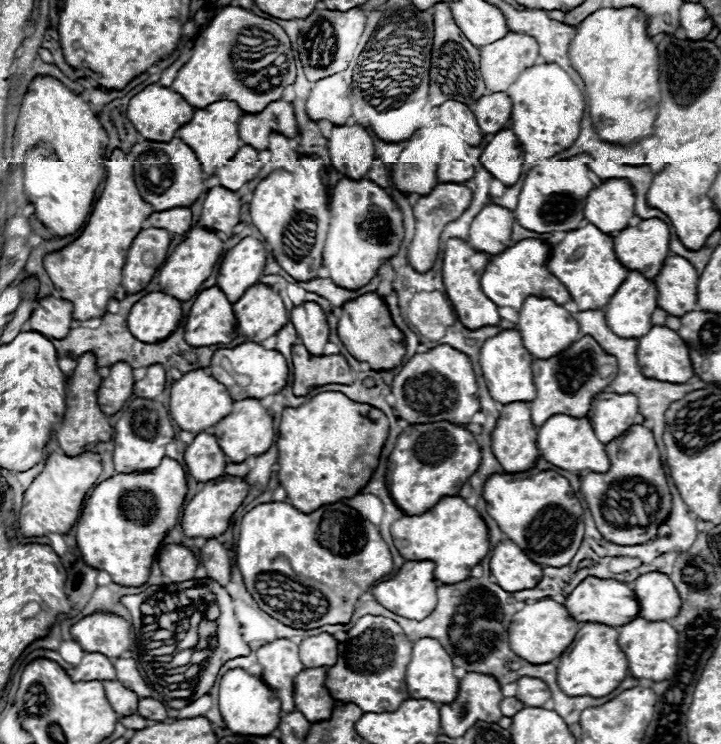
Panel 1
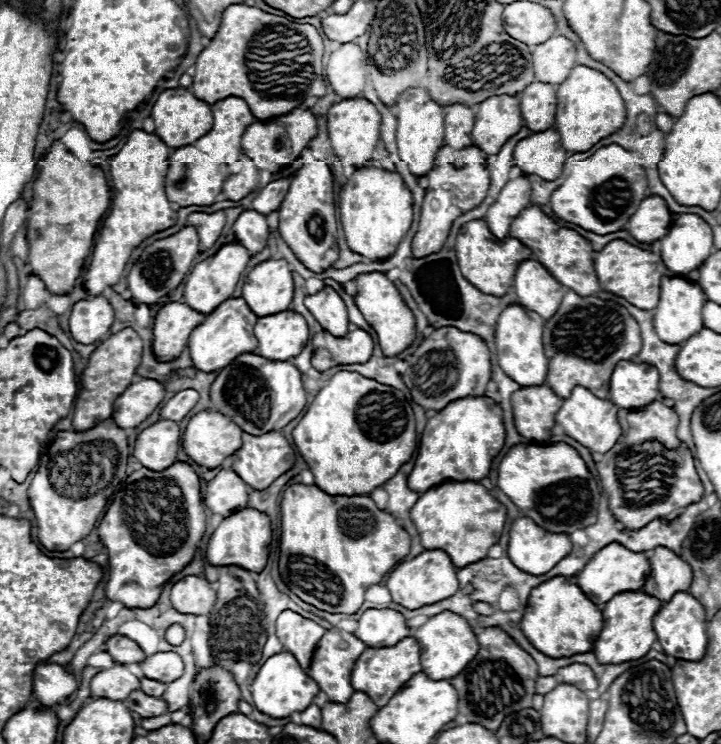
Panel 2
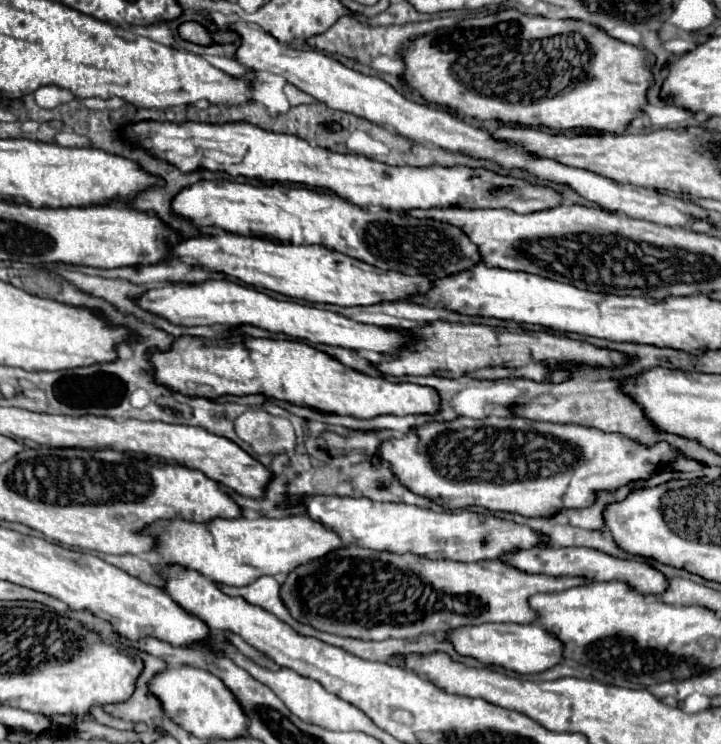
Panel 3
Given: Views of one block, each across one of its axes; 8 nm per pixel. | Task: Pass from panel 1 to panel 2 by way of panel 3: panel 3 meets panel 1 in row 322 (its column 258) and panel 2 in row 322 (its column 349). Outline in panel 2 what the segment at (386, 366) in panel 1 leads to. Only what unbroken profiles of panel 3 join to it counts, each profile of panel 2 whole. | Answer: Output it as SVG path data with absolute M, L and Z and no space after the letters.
M370 272L370 274L360 274L356 278L358 284L358 294L354 296L356 308L364 316L364 320L374 328L378 334L378 344L386 356L398 356L404 352L416 338L416 322L410 312L410 308L404 304L400 292L396 290L394 282L386 278L382 272Z

